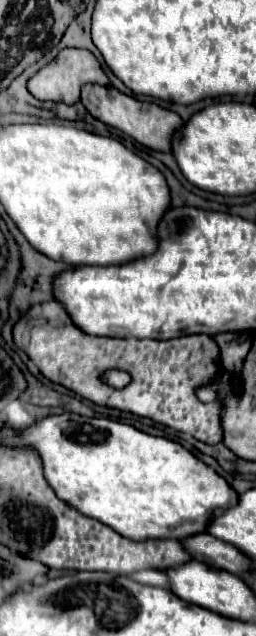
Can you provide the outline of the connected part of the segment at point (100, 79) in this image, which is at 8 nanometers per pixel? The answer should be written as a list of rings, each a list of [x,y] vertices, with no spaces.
[[[65,48],[61,54],[45,66],[35,78],[29,80],[29,92],[39,98],[39,100],[49,100],[49,102],[63,102],[63,104],[75,104],[81,100],[81,88],[85,84],[101,84],[101,86],[111,86],[105,70],[101,68],[99,60],[89,52],[81,48]]]

